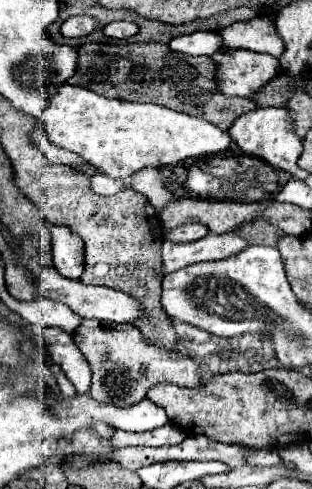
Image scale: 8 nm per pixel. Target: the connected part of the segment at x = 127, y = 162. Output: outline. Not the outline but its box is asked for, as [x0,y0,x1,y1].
[42,84,232,180]

